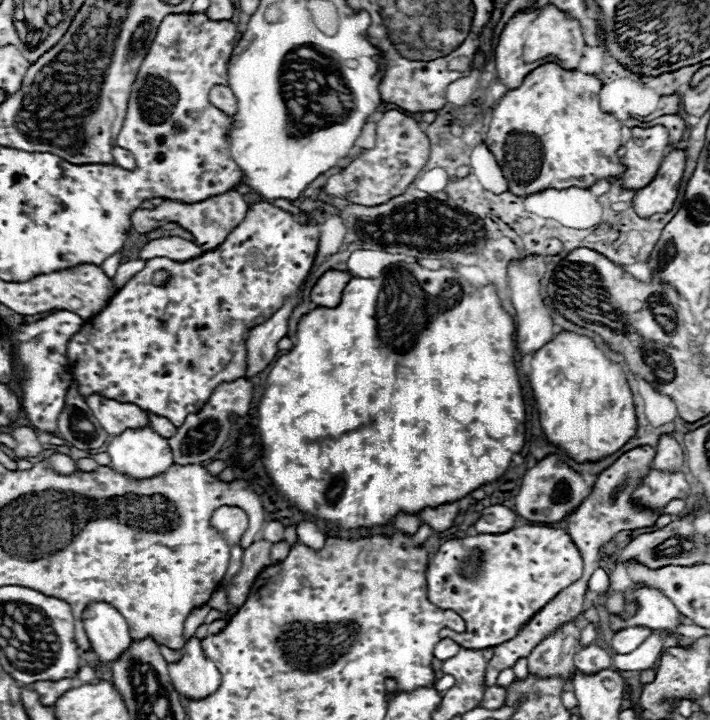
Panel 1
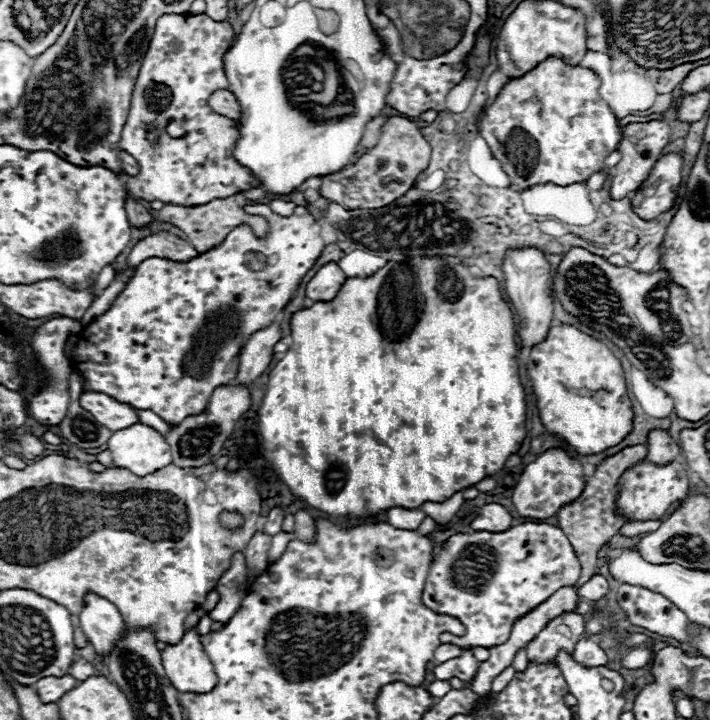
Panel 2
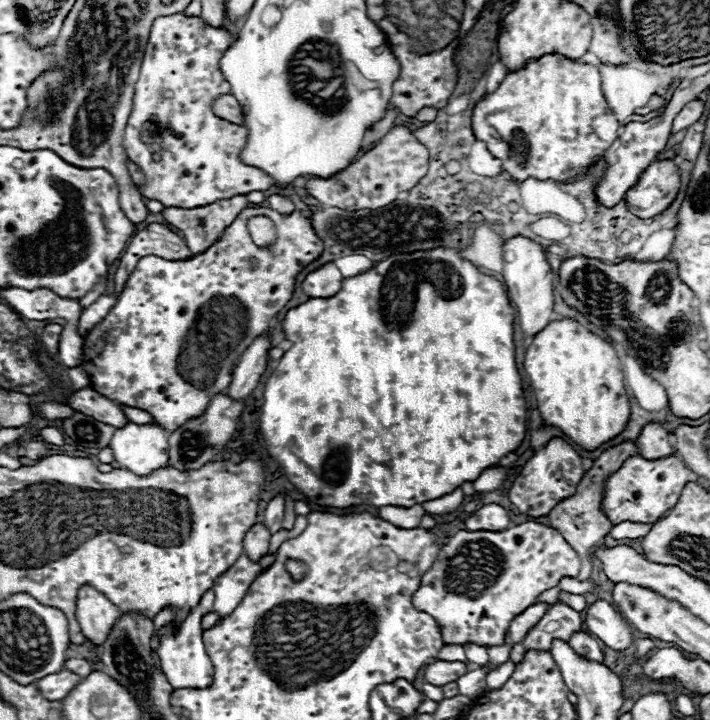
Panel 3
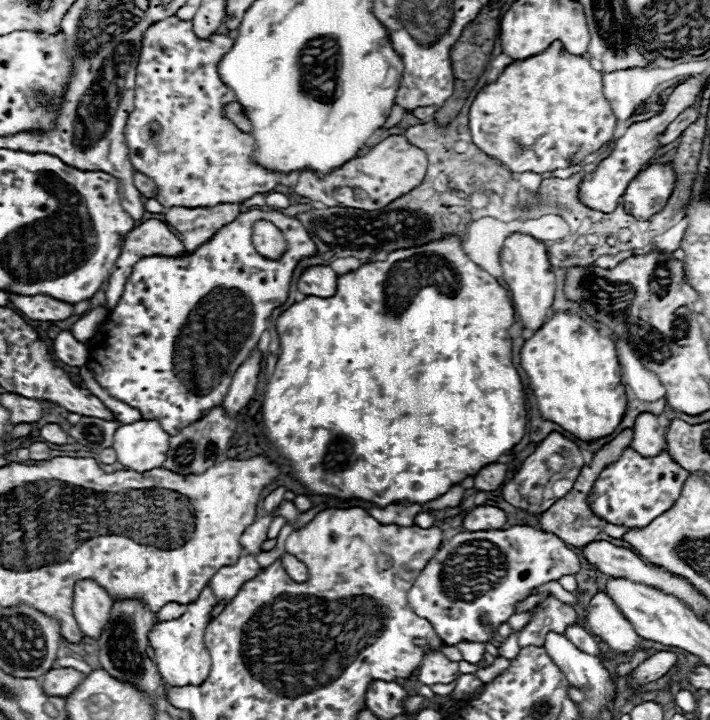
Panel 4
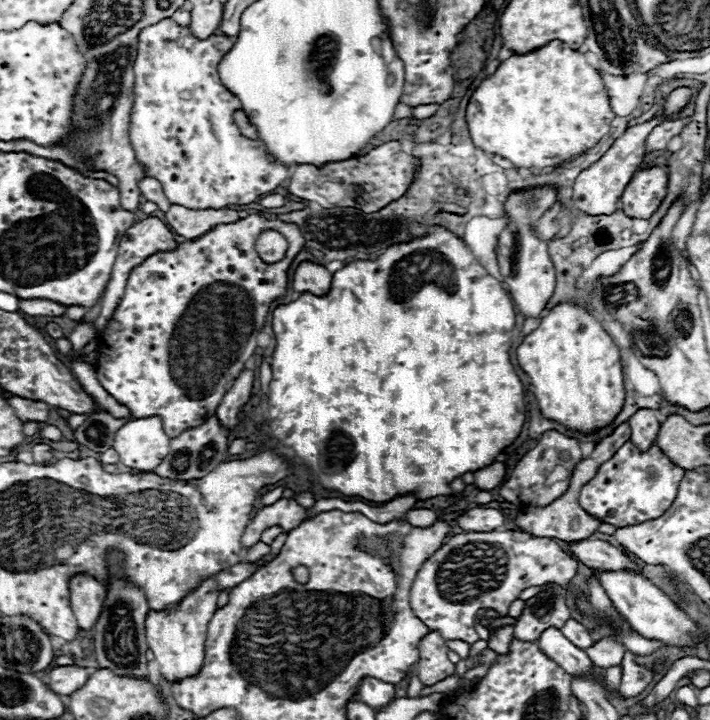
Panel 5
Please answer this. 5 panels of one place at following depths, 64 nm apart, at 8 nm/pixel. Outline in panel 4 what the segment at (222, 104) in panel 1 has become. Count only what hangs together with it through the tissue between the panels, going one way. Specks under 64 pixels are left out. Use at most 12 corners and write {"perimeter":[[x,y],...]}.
{"perimeter":[[238,102],[230,104],[224,114],[242,130],[252,132],[250,120]]}

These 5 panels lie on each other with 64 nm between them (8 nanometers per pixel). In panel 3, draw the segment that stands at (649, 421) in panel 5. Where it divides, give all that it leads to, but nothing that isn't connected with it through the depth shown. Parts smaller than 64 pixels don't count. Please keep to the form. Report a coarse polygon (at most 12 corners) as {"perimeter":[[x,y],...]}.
{"perimeter":[[658,422],[640,430],[634,446],[648,460],[674,454]]}

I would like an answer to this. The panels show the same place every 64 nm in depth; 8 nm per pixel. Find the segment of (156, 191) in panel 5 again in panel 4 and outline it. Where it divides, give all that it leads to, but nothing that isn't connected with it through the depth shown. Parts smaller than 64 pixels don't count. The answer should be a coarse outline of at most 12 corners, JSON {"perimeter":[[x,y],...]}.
{"perimeter":[[136,172],[134,184],[144,198],[156,198],[152,178]]}

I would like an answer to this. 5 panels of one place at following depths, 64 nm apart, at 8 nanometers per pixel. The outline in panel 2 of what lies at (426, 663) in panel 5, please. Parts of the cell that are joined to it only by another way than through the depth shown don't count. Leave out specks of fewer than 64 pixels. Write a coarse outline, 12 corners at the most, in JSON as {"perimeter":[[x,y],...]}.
{"perimeter":[[470,652],[434,666],[434,680],[468,682],[480,662]]}

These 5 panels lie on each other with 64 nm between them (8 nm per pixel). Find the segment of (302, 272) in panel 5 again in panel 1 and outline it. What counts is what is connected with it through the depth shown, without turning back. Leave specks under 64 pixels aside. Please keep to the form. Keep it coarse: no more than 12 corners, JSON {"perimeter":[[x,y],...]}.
{"perimeter":[[326,270],[312,286],[310,300],[336,306],[352,276]]}

